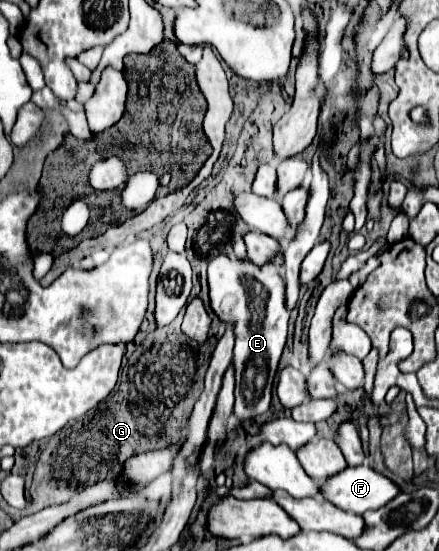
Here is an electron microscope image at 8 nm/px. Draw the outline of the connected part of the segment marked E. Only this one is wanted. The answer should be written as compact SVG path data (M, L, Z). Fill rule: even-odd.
M215 253L209 259L209 297L213 311L227 323L235 325L235 419L237 423L249 421L253 415L263 415L271 407L271 393L275 383L277 365L287 343L289 311L285 309L283 279L277 265L263 267L251 261L229 259L225 253ZM255 289L255 313L251 303L251 291Z

